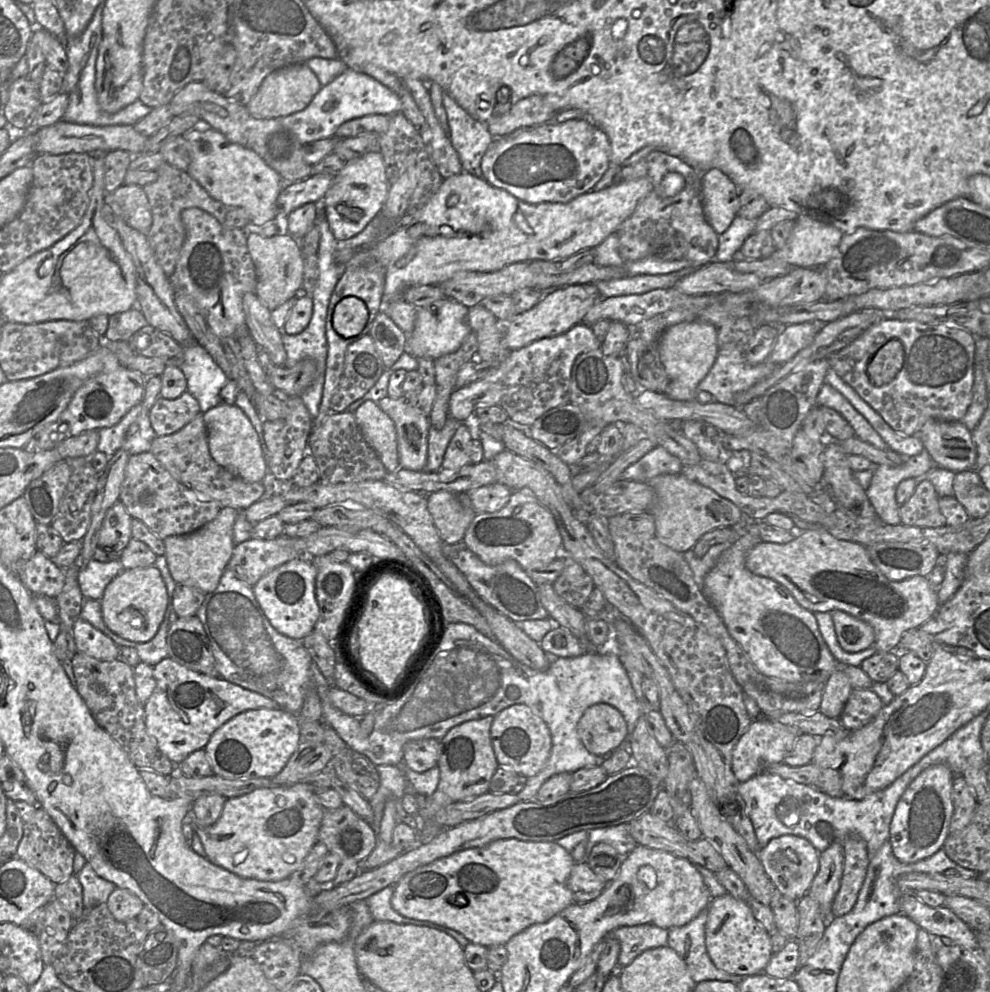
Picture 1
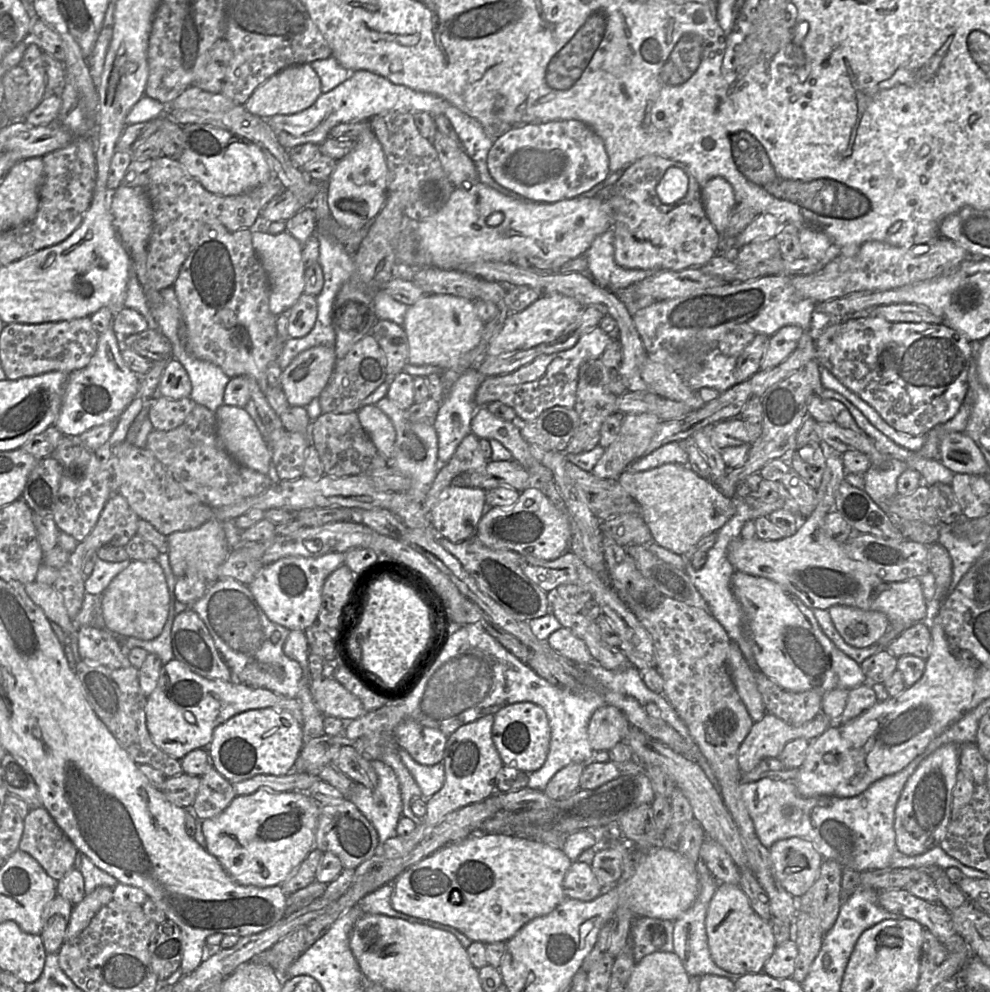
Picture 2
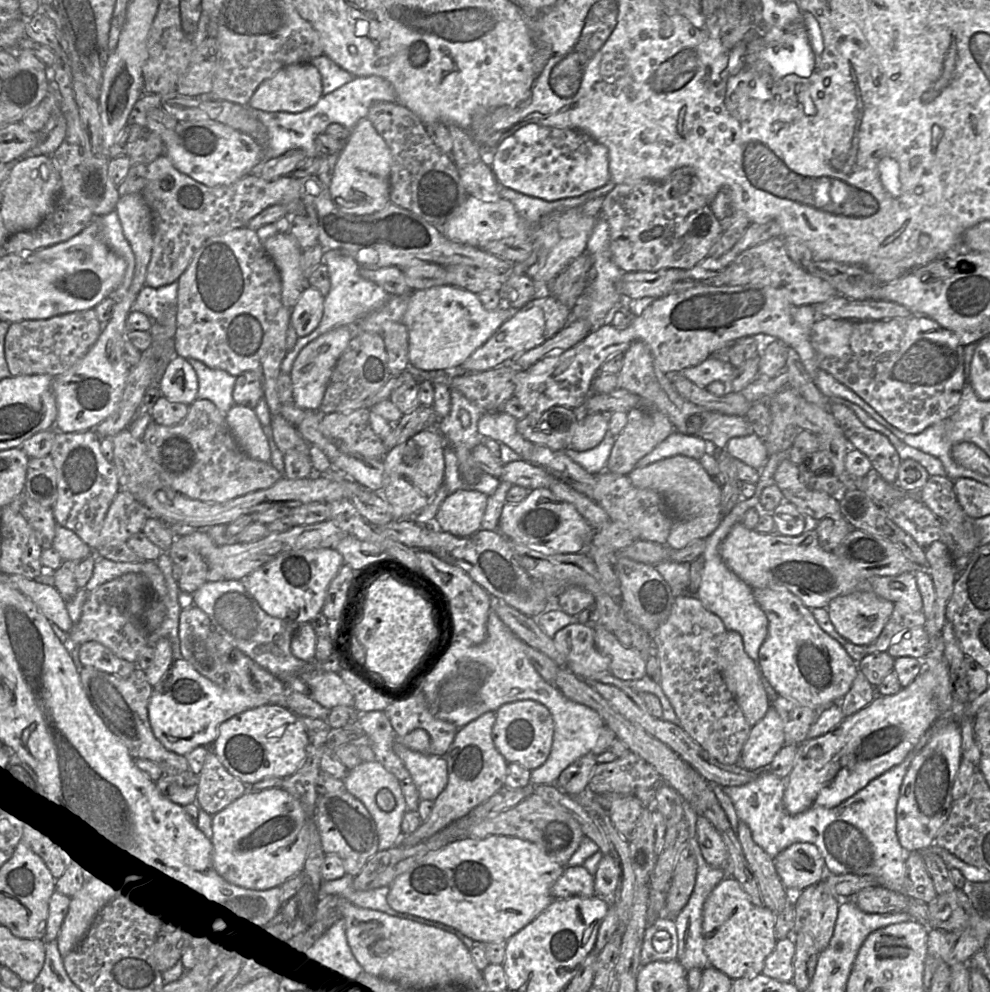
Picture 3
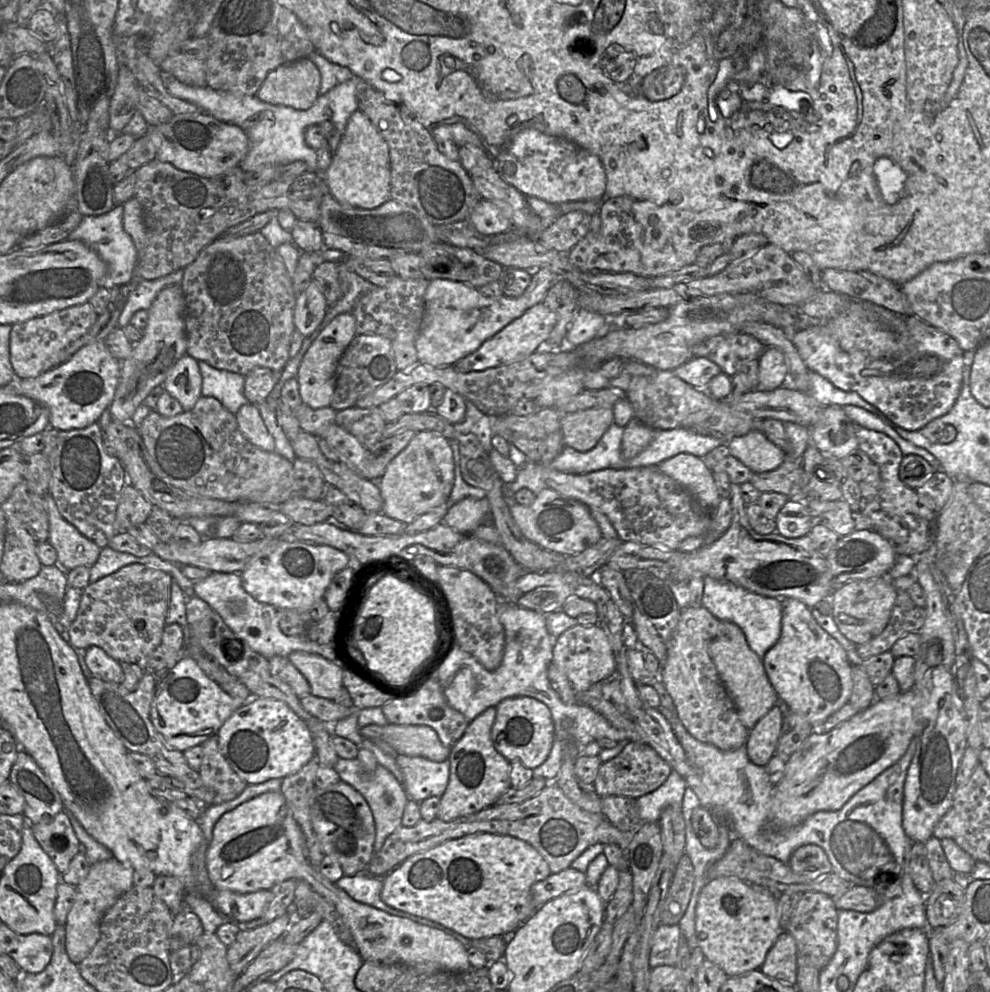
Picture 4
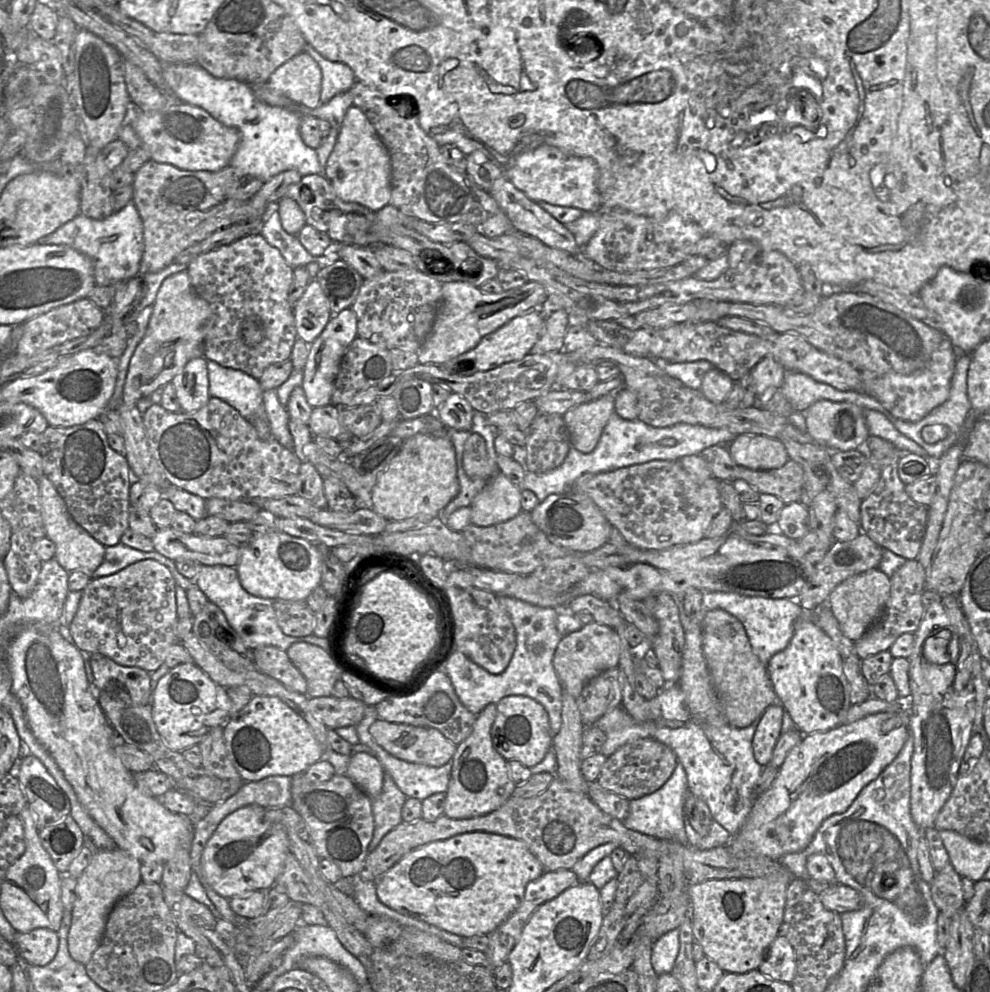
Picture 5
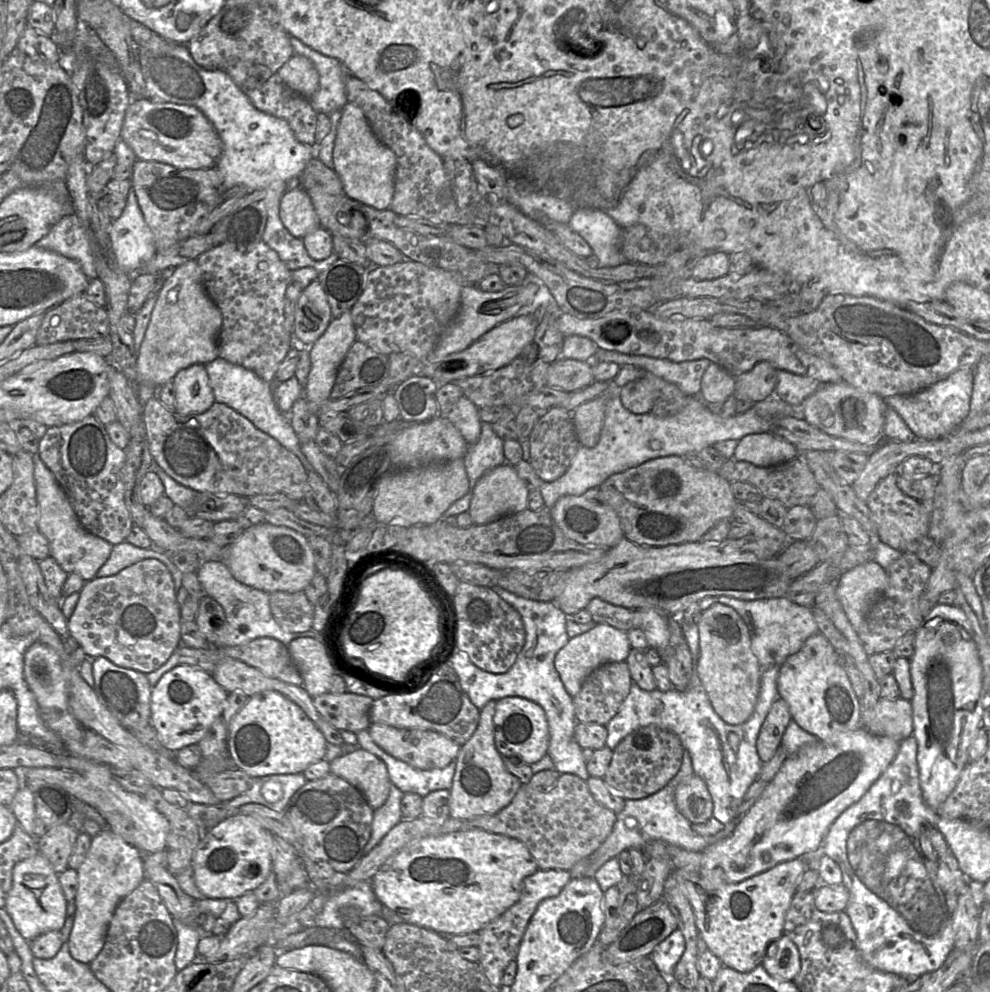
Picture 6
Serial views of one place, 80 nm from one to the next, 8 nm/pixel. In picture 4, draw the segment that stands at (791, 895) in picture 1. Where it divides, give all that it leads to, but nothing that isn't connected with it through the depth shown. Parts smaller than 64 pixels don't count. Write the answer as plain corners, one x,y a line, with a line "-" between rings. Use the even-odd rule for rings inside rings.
814,844
804,845
795,850
788,865
794,873
810,880
832,873
826,853

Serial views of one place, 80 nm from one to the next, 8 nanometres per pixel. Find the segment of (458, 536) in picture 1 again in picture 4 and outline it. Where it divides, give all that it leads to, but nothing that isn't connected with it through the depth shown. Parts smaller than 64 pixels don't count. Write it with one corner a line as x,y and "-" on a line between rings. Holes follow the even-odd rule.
465,498
450,507
442,523
462,534
472,534
489,518
489,501

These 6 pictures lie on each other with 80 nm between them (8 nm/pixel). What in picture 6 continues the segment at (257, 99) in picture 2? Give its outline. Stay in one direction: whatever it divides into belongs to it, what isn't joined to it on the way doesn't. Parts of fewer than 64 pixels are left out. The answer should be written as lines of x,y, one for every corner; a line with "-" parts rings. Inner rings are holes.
293,54
277,71
281,80
293,91
310,98
318,89
319,73
310,59

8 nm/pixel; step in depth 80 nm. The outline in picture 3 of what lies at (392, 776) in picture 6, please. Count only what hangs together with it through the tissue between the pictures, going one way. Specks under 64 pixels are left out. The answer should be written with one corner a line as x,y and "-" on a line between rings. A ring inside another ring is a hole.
396,741
394,752
410,773
420,800
434,801
448,782
448,766
445,756
422,754

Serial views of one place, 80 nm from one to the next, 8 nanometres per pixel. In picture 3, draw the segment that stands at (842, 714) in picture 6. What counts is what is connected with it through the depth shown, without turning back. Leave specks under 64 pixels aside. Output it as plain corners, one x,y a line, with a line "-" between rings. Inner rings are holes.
753,589
753,596
768,619
768,634
757,665
776,695
800,706
821,710
839,703
859,673
857,663
841,644
824,632
811,610
794,594
781,589

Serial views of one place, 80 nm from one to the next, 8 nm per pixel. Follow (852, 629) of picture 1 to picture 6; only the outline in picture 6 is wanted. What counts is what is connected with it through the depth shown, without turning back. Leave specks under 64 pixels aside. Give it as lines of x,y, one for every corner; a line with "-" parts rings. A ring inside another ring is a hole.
874,560
856,566
837,580
836,595
856,632
887,584
885,570

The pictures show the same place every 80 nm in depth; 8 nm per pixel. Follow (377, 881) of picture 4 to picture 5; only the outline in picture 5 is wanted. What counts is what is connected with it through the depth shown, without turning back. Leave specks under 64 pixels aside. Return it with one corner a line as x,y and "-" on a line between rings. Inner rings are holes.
356,877
353,881
351,896
370,916
387,917
402,926
415,928
421,932
437,936
461,949
465,948
462,937
426,922
402,915
381,903
377,897
375,881
365,881

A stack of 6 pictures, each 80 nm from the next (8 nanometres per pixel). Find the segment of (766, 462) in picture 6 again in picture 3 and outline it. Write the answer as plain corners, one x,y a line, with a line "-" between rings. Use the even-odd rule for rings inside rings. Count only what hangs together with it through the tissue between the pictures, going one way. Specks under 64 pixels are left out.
753,432
732,438
724,449
732,457
756,470
762,469
769,458
763,439

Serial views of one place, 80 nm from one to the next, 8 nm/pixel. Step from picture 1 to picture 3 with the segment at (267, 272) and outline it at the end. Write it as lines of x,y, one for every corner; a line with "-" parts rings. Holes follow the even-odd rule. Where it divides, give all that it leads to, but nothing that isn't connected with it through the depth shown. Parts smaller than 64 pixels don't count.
289,233
271,236
263,241
263,246
281,277
281,301
292,309
306,287
301,268
302,249

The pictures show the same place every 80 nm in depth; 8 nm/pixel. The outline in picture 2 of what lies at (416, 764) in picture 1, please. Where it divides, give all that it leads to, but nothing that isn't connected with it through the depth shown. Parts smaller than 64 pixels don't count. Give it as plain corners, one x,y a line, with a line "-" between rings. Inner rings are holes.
406,719
396,727
394,736
399,748
407,751
417,763
432,766
443,761
448,737
440,730
422,726
412,719

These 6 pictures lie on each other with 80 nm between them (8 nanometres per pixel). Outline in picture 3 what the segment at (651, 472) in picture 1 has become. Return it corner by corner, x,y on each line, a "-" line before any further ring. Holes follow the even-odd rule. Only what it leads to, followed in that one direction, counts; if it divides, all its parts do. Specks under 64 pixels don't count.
674,431
659,443
651,452
642,457
634,469
643,468
655,462
676,455
683,455
699,460
710,452
712,443
692,435
685,435

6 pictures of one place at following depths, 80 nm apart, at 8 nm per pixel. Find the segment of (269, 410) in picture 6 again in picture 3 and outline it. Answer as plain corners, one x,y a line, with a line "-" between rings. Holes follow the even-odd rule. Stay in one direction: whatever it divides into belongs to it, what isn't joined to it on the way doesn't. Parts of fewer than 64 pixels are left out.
187,359
198,378
197,399
207,399
226,414
235,405
232,392
236,377
224,370
210,368
196,359

